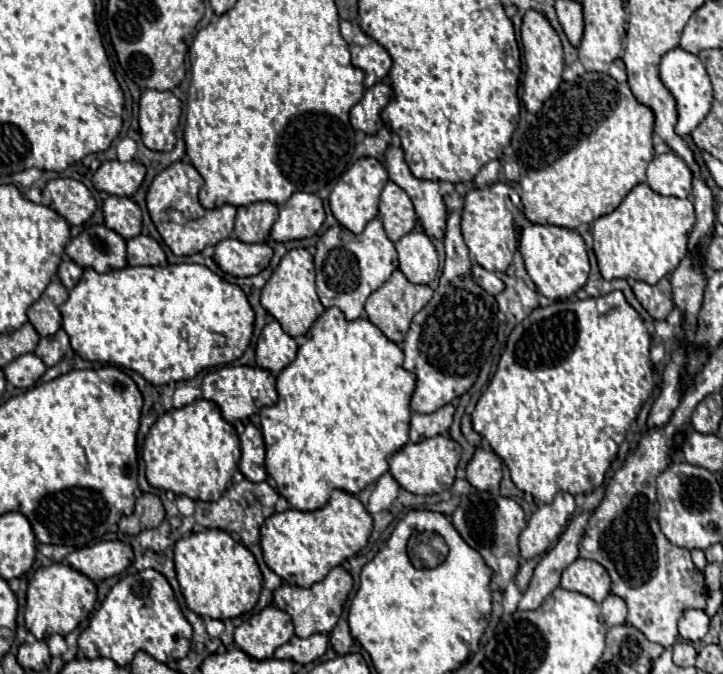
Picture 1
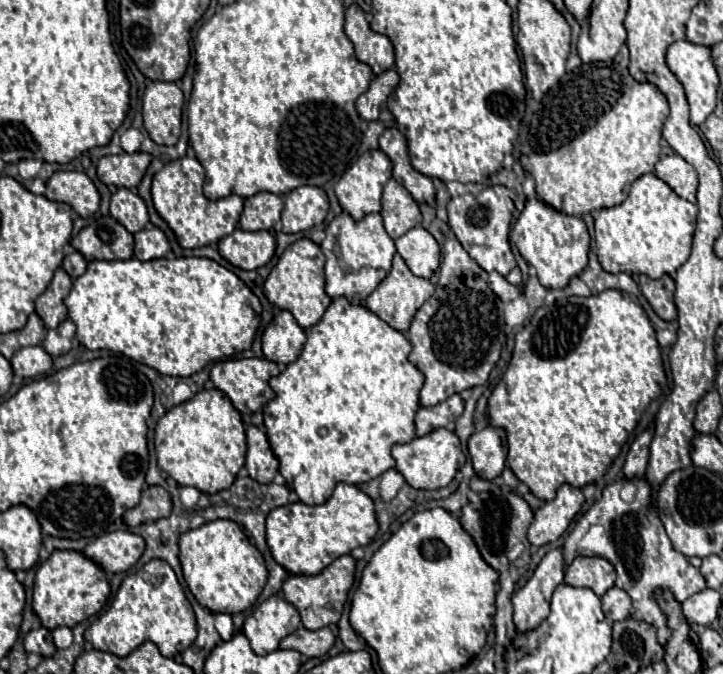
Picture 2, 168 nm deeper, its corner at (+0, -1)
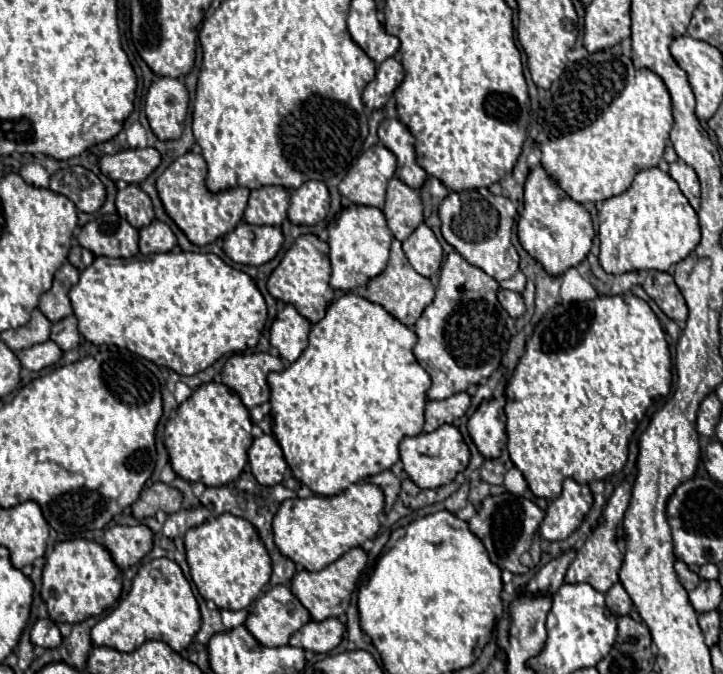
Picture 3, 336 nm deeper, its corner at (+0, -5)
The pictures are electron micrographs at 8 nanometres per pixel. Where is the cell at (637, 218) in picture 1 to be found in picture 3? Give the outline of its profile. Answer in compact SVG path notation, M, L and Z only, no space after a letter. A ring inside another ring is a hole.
M658 167L640 171L632 183L632 187L616 197L610 197L604 201L600 213L598 213L598 237L600 237L600 265L606 273L628 273L628 271L670 271L676 263L686 259L690 251L700 241L700 227L698 227L698 215L688 203L688 199L678 189L676 181L660 171Z

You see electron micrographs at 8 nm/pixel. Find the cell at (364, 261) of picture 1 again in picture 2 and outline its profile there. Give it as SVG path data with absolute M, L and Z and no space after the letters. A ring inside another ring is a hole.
M342 211L326 227L322 251L326 255L326 293L332 299L346 297L350 303L364 303L390 271L396 247L382 225L380 213L368 213L360 221L354 221L348 213Z

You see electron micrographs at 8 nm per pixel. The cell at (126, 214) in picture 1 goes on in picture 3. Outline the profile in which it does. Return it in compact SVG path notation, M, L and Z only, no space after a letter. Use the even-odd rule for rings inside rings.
M126 185L116 195L116 209L134 229L142 229L152 223L154 209L150 197L140 189L140 185Z

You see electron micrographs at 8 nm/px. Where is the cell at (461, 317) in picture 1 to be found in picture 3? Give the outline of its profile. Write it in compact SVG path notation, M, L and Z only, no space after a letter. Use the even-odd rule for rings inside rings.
M456 251L448 255L440 271L436 297L414 325L414 333L418 335L414 357L432 379L432 387L428 389L430 401L462 393L498 369L508 313L498 303L496 289L498 281L488 277L482 269L470 265Z

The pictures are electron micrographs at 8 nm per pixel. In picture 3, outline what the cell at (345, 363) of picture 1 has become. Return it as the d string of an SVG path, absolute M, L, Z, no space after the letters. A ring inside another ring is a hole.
M346 293L336 299L324 319L312 327L304 353L288 369L268 375L274 419L272 433L298 483L320 497L338 495L350 485L390 469L400 459L398 443L406 435L416 437L422 433L430 377L414 359L414 345L414 331L388 315L380 305L356 293Z

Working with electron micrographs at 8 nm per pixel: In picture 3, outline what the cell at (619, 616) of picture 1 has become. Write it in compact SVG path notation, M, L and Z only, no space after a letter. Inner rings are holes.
M616 583L610 591L606 591L606 605L612 611L612 615L616 615L616 617L624 617L630 613L632 599L628 597L622 583Z

